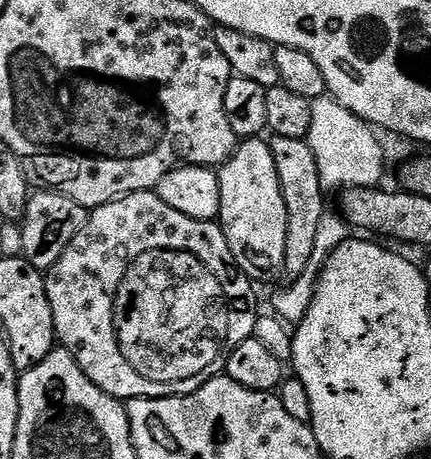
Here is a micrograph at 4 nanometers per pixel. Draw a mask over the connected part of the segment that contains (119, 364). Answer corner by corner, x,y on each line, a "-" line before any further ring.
142,192
140,194
126,194
123,198
118,198
116,202
108,202
106,206
99,206
90,213
85,226
75,236
75,240
71,240
69,247
63,252
63,256
50,270
45,274
45,287
47,288
47,300
51,300
51,316
55,320
55,332
57,333
56,341
60,343
64,349
71,352
71,356
79,364
79,368
83,368
83,372
87,376
87,380
91,380
91,384
95,384
95,388
99,388
103,392
107,392
112,398
118,400
128,400
130,398
179,398
194,392
201,387
204,382
210,382
213,378
218,377
224,371
225,361
229,359
229,353
239,344
243,344
243,340
254,337
253,329
256,326
256,320
259,315
259,309
253,303
253,286
249,275
244,274
242,270
233,261
231,256
231,248
227,244
227,236
221,230
220,225
216,221
199,222
191,220
190,217
183,216
181,212
175,212
175,208
171,208
171,204
167,204
160,198
156,192

